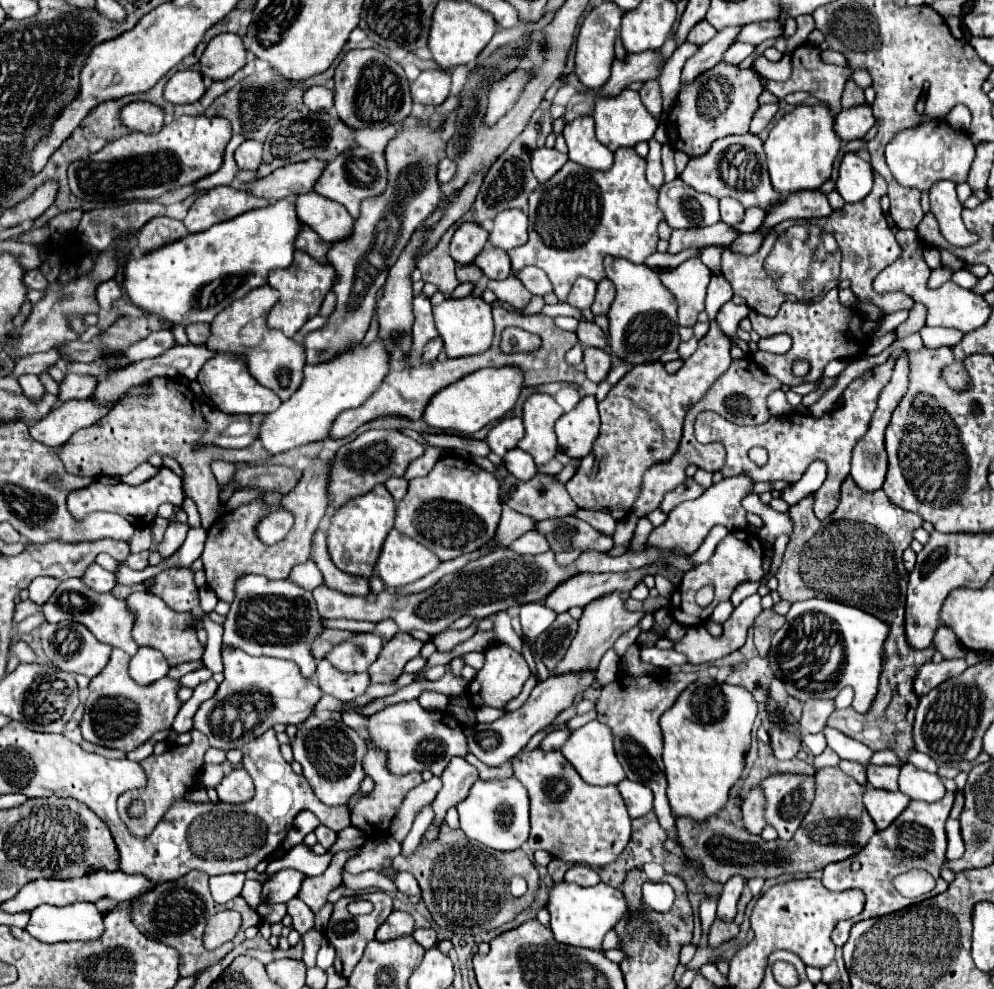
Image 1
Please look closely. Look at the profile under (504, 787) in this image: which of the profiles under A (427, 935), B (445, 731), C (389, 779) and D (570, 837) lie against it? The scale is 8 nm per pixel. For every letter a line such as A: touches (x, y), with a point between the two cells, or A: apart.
A: apart
B: apart
C: apart
D: touches (529, 805)

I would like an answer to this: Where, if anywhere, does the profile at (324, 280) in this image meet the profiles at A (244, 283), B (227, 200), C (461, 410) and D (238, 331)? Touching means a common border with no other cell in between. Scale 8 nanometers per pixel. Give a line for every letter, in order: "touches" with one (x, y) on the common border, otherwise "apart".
A: touches (281, 268)
B: apart
C: apart
D: touches (271, 309)

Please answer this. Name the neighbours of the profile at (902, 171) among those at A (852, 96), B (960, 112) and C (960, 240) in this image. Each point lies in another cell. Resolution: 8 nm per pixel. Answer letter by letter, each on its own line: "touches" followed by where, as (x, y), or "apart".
A: apart
B: touches (953, 127)
C: touches (940, 180)

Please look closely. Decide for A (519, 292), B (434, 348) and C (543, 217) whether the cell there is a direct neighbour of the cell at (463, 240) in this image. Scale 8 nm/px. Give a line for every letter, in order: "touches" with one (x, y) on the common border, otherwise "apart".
A: apart
B: apart
C: apart

